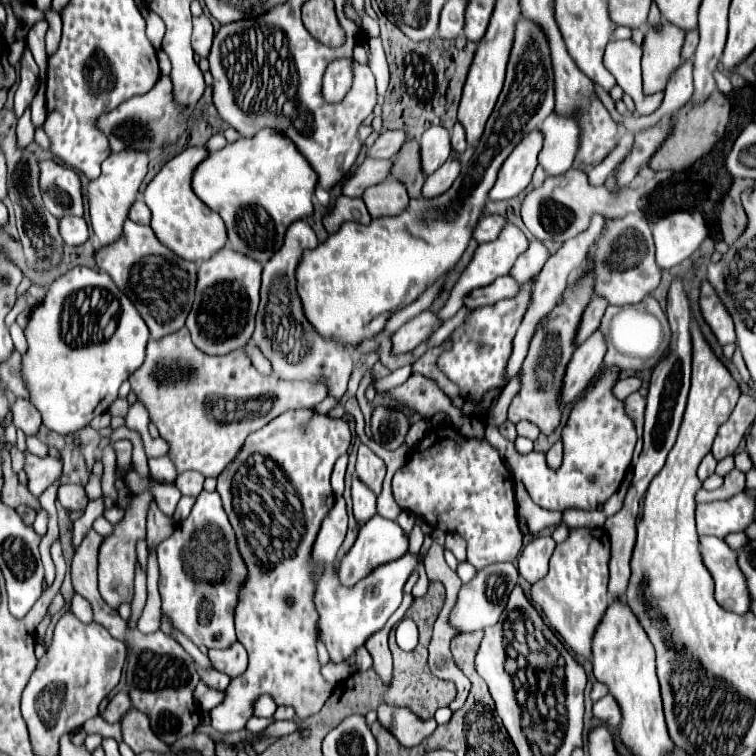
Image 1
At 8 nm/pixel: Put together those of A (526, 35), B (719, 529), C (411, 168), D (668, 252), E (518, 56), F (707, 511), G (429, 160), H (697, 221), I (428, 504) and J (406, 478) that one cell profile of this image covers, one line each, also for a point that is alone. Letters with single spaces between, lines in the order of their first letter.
A E
B F
C
D H
G
I J

